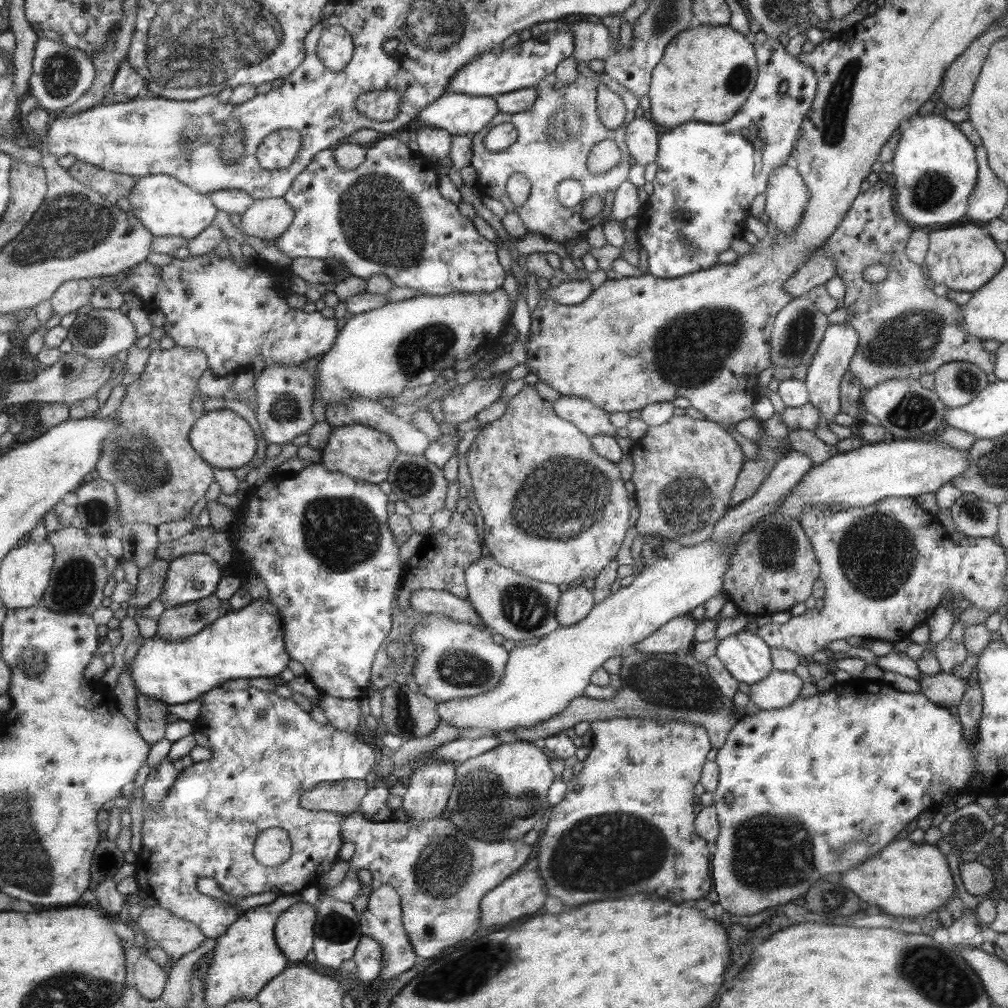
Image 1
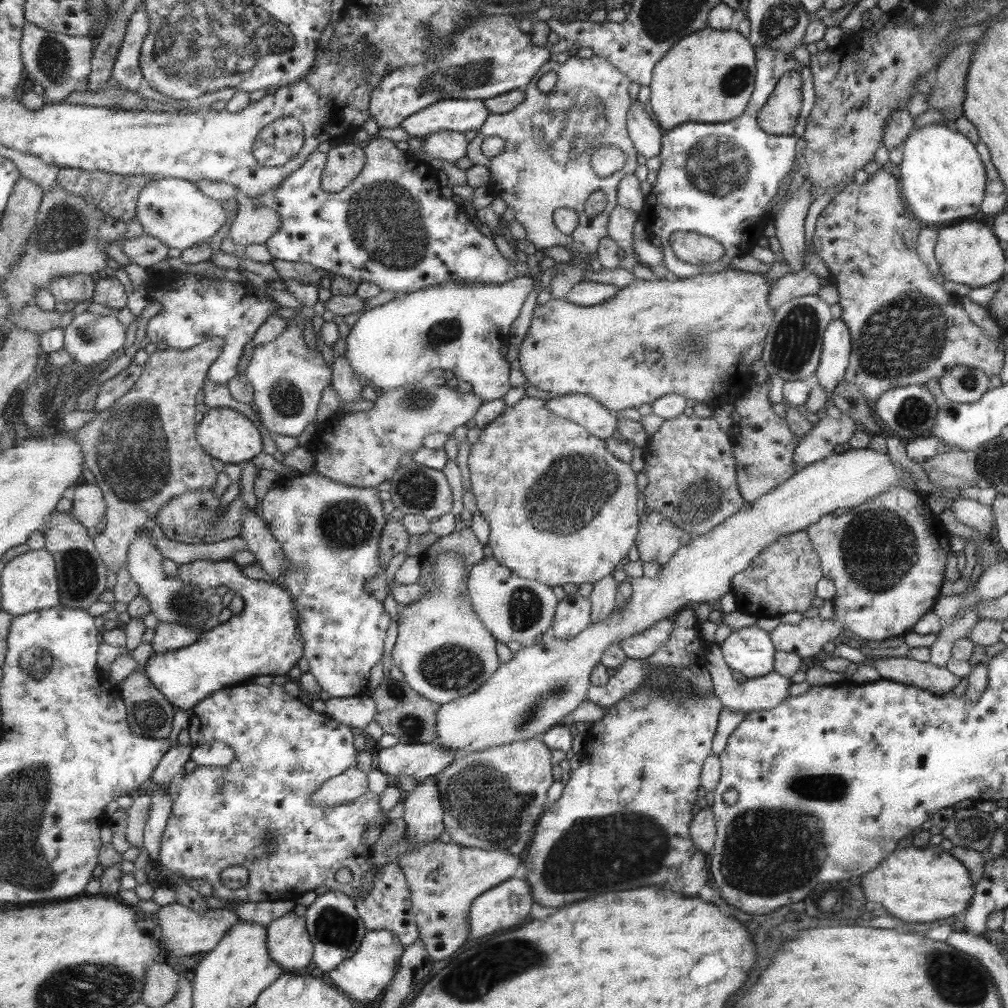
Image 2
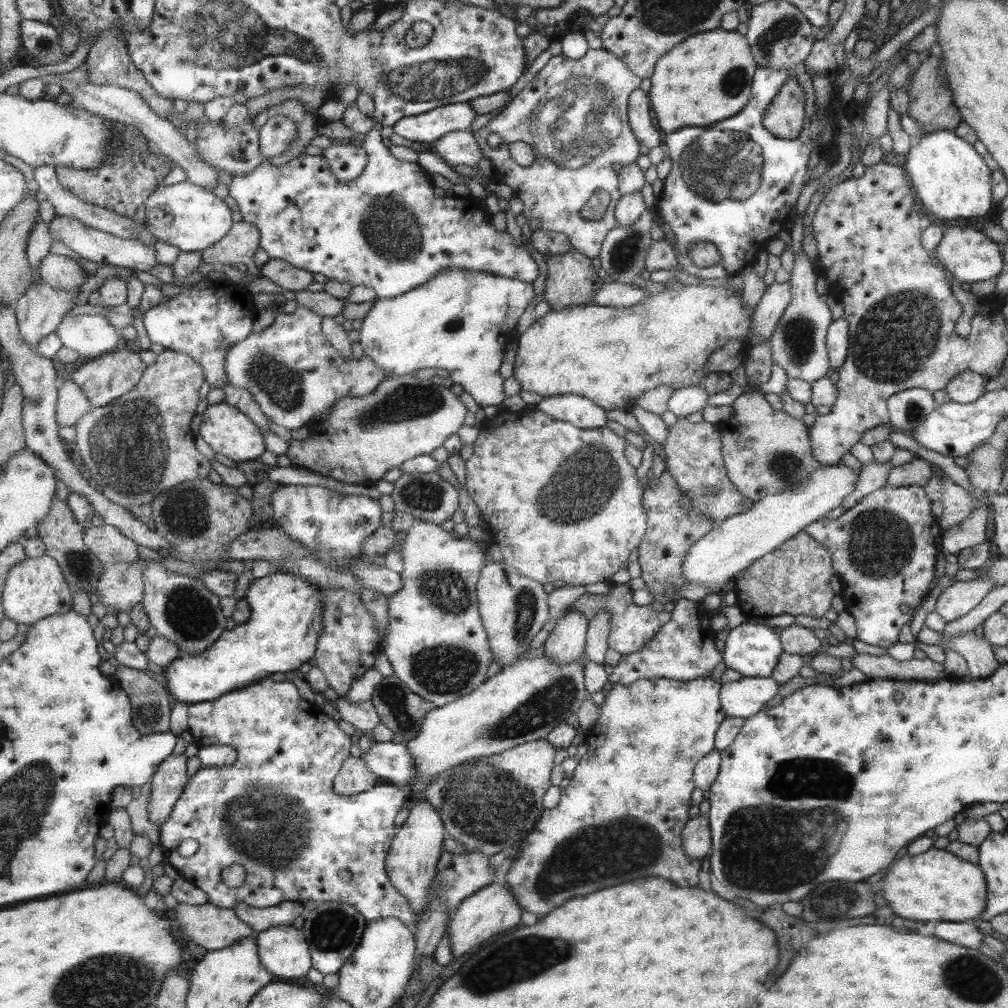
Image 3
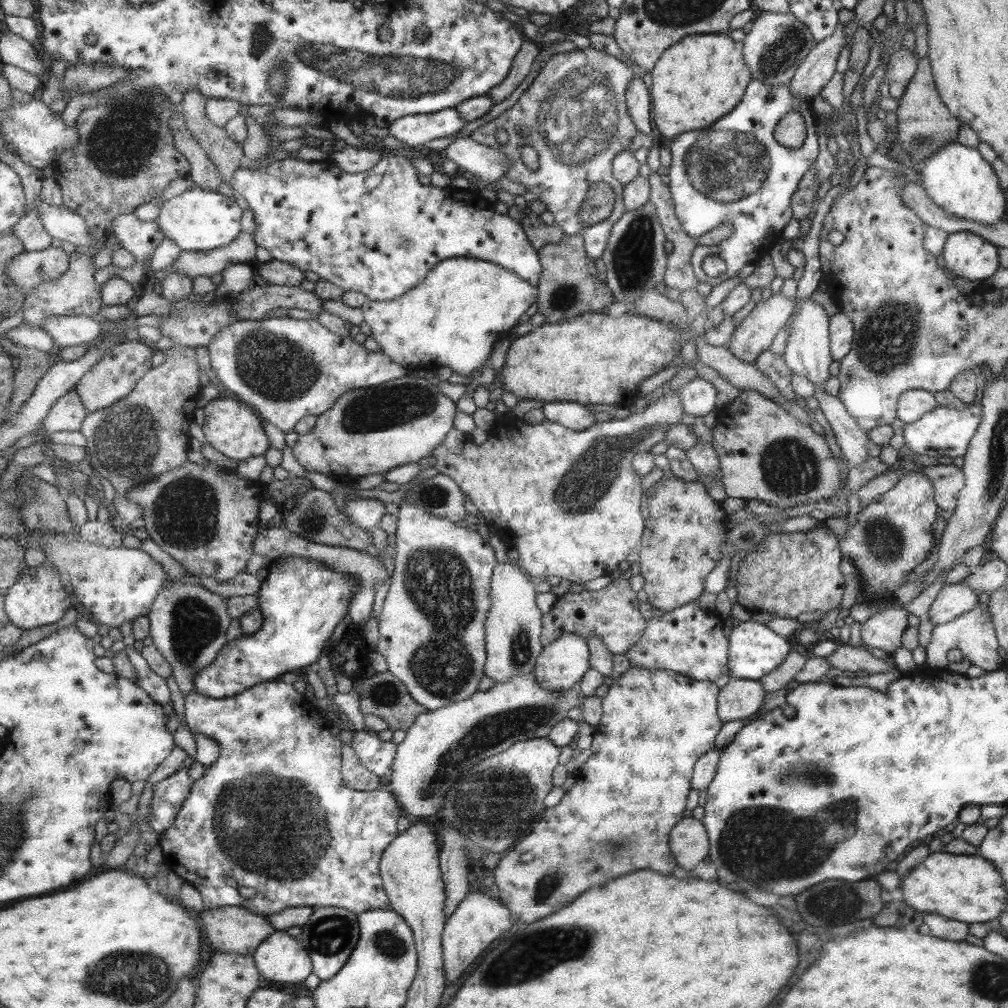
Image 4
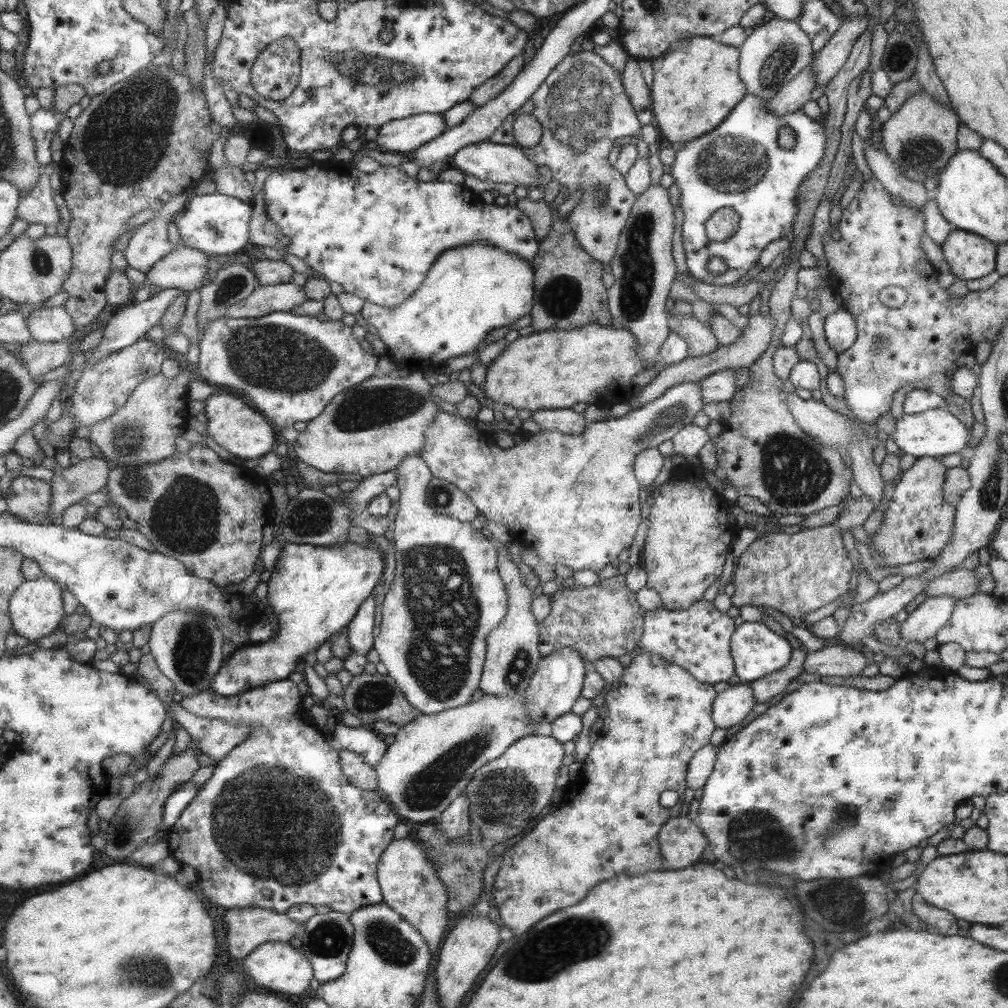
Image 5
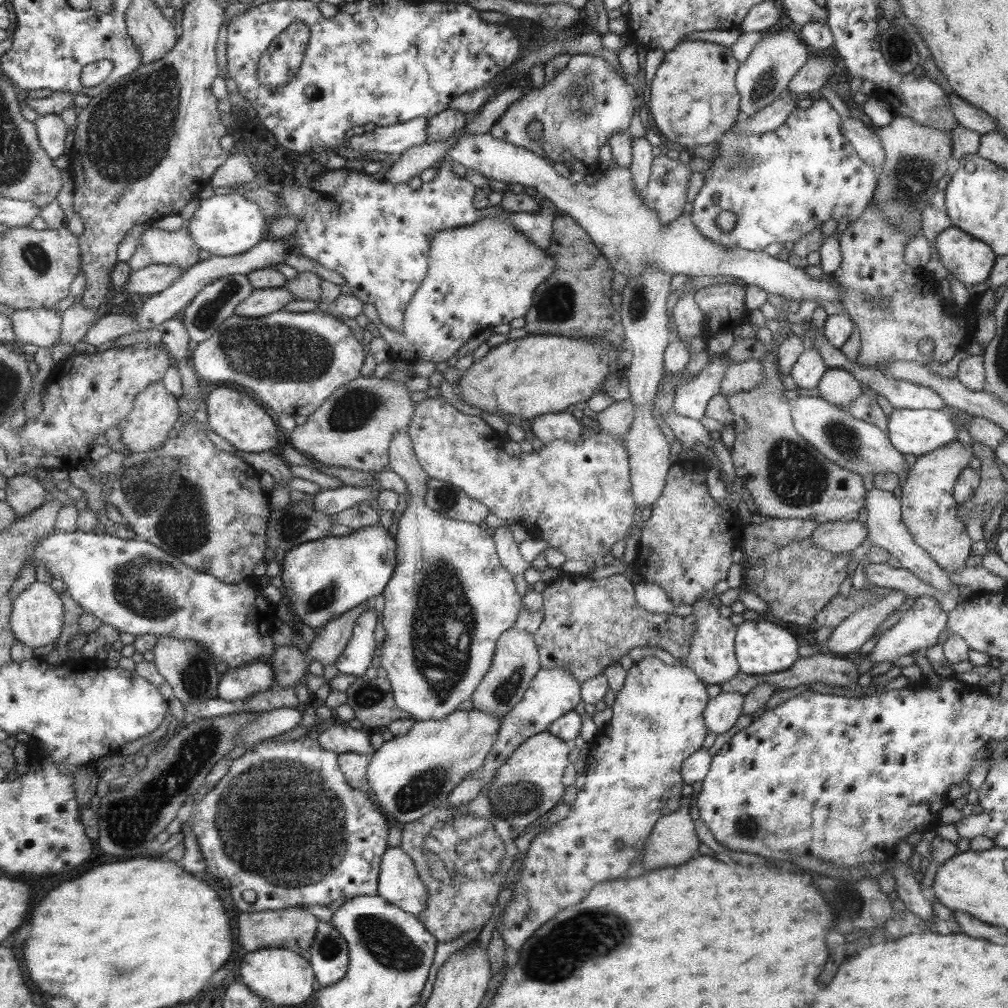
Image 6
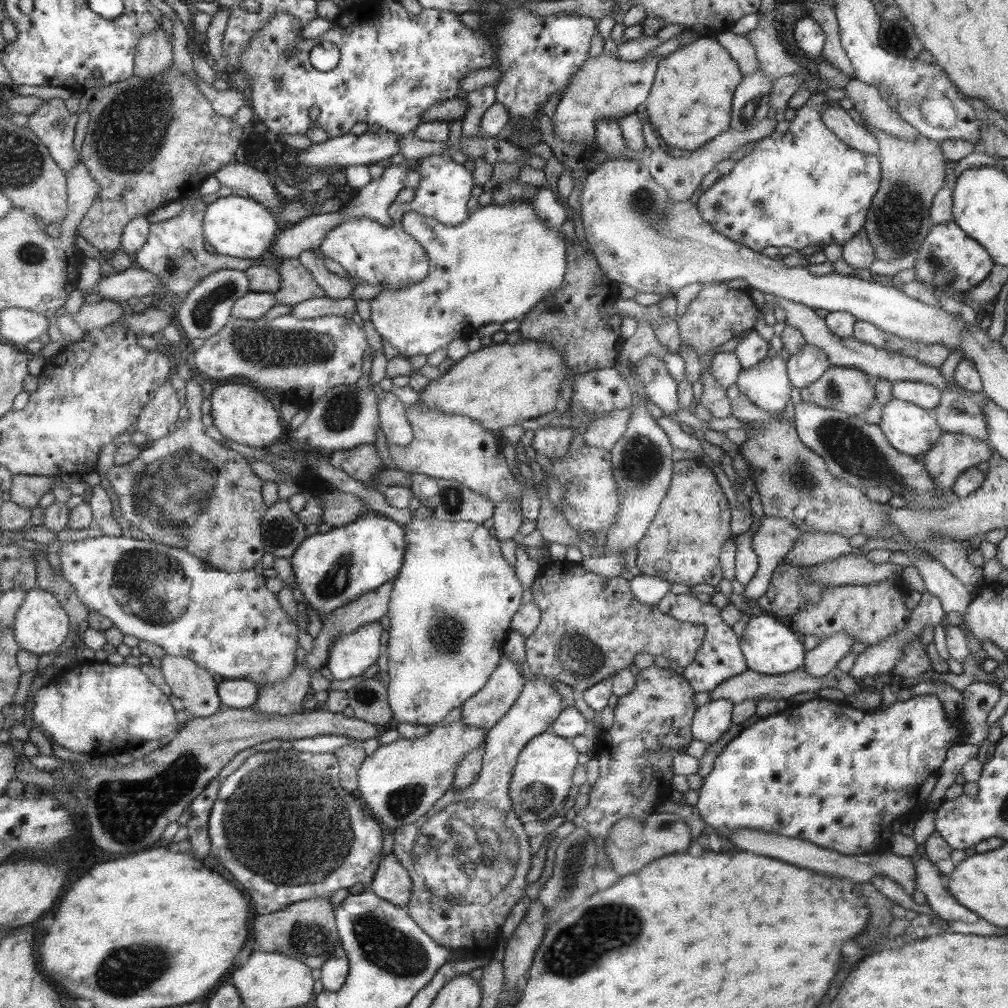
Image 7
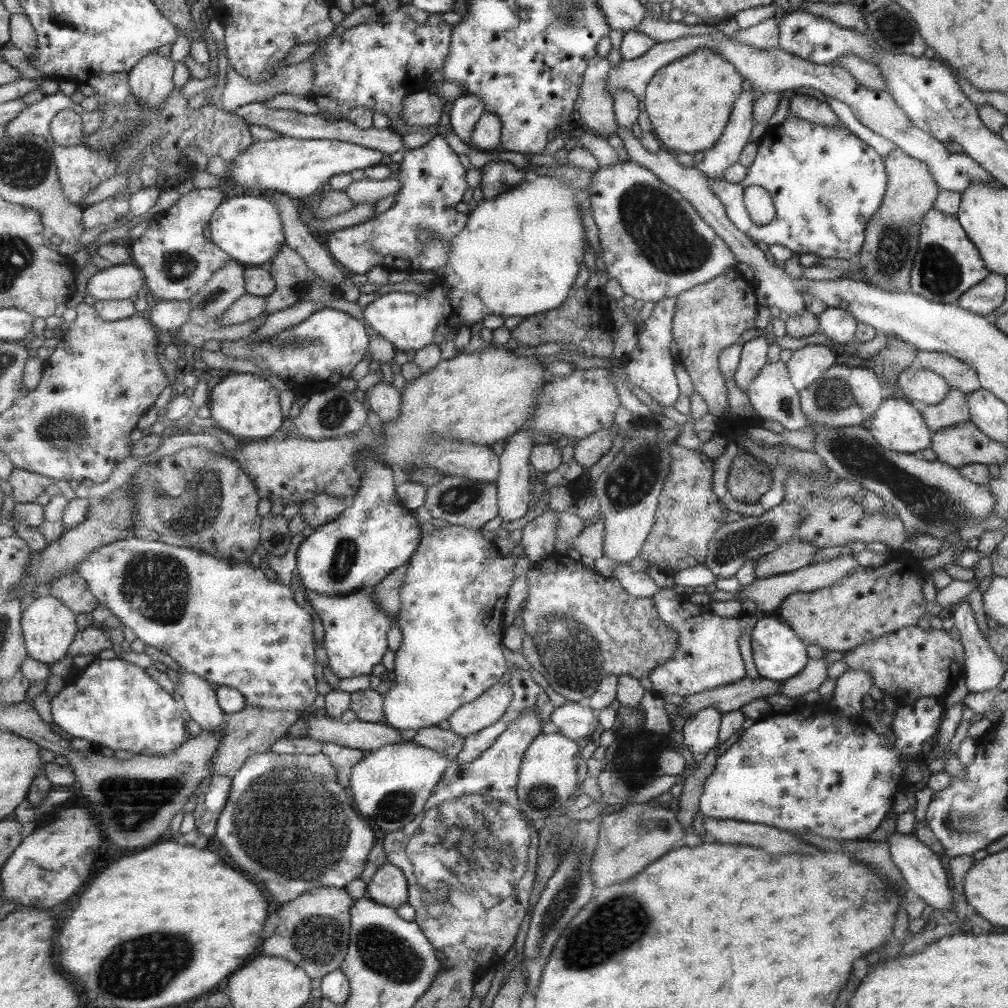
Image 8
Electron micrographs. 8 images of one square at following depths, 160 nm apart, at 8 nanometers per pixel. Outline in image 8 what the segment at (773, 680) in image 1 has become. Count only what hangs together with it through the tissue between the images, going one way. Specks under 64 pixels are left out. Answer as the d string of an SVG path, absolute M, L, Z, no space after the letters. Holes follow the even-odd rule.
M703 708L687 717L681 736L681 747L693 754L707 754L719 744L722 713L717 708Z

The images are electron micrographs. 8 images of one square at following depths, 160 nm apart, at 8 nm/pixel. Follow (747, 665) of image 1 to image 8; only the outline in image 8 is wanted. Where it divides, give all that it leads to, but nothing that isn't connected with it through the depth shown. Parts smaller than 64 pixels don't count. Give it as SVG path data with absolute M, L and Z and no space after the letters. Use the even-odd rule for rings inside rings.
M761 618L750 632L752 658L759 677L773 682L786 681L801 672L807 662L805 642L790 626L785 626L773 618Z

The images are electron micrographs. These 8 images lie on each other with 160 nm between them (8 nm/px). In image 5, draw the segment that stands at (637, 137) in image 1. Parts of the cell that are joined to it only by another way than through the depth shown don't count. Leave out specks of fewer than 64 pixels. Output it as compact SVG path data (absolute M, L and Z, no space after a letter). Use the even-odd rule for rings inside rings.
M627 57L623 70L623 88L626 88L627 96L630 96L631 104L634 104L639 124L645 126L653 120L650 90L645 85L636 62L636 58Z

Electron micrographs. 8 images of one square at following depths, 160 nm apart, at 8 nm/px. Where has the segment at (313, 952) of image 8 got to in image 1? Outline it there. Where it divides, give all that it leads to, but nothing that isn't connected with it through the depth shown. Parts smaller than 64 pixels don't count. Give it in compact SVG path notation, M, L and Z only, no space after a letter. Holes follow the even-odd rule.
M159 904L144 908L133 923L167 954L162 966L167 973L183 956L197 950L210 939L198 924L177 916Z

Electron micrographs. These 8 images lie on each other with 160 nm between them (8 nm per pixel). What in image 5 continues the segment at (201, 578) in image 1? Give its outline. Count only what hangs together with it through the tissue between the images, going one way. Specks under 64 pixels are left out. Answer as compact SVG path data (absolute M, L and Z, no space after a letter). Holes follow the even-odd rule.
M369 540L362 546L347 541L337 546L286 543L283 547L268 581L268 602L279 620L278 634L267 642L255 642L245 646L225 659L213 686L213 690L221 696L242 695L254 688L266 687L279 680L291 678L296 664L303 660L303 656L309 651L315 652L343 626L347 626L361 604L370 598L373 587L382 580L382 552Z

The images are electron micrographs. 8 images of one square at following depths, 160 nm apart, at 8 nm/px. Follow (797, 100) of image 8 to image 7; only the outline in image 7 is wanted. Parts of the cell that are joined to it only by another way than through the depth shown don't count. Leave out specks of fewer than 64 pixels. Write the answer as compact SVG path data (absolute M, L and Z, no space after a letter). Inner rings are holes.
M828 106L819 112L825 128L830 129L847 146L862 153L877 154L875 137L861 124L856 123L840 106Z

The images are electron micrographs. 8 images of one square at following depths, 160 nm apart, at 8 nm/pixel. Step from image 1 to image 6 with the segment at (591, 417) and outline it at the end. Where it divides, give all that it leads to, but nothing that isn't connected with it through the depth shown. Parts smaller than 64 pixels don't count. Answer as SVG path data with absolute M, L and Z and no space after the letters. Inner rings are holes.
M547 414L536 417L530 422L530 430L544 445L552 440L575 440L584 429L577 414Z

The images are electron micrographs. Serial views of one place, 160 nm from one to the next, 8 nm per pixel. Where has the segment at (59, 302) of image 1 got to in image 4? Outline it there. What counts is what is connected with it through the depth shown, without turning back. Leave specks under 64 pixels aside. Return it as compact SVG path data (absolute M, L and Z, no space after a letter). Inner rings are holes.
M49 246L39 251L23 251L7 264L7 277L27 298L29 292L70 271L70 254L61 247Z

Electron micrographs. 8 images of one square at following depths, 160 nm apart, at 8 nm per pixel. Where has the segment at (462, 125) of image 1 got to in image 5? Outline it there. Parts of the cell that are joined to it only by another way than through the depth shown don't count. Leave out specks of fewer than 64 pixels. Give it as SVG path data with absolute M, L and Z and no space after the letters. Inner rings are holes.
M423 113L415 116L408 116L407 118L390 120L389 123L382 124L381 127L376 129L377 135L374 140L371 141L370 146L378 150L405 154L437 138L445 130L446 123L441 114Z

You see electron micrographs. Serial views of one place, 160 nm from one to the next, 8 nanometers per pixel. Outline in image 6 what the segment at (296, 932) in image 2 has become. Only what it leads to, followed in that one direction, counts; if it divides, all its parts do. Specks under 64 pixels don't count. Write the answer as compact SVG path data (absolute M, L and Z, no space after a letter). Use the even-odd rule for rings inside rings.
M267 948L248 952L241 962L241 978L266 1004L299 1006L313 994L316 974L313 965L299 953L287 948Z

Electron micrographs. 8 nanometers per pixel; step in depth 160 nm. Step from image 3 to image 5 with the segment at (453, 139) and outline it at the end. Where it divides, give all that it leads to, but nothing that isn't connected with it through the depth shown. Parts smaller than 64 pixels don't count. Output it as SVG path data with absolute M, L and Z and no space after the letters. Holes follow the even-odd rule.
M481 141L460 148L450 159L450 166L459 169L462 173L471 174L483 182L501 182L501 184L514 184L515 186L532 186L544 189L546 183L541 182L538 175L538 166L523 154L519 146L504 145Z

